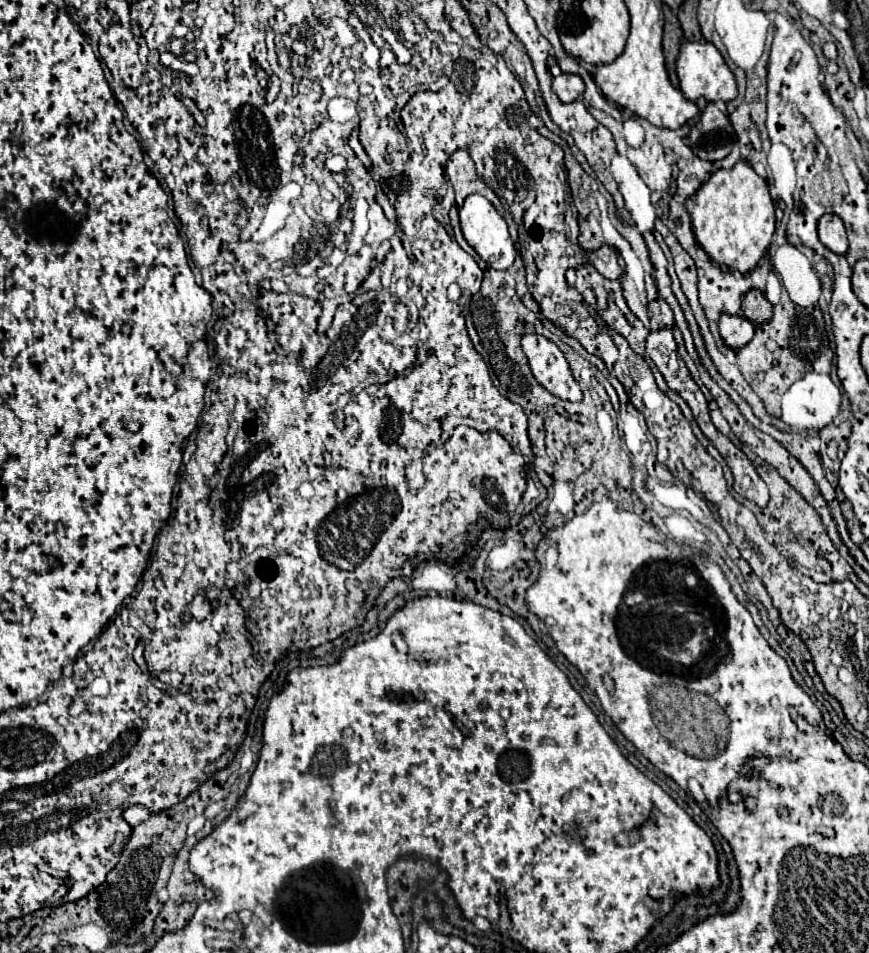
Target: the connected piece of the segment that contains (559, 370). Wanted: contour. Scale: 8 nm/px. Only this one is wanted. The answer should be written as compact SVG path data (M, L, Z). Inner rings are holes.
M542 334L522 336L522 350L536 380L554 396L570 402L582 400L582 390L574 380L564 352Z

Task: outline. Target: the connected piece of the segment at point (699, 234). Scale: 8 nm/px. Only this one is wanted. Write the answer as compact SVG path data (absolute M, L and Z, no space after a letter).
M740 160L728 170L720 168L714 172L710 180L686 200L686 210L692 218L696 240L714 262L746 274L766 256L774 234L774 202L766 180L760 178L748 162Z

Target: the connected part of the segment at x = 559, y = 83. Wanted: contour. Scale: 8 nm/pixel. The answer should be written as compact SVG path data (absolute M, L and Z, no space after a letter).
M562 74L562 76L554 78L552 88L562 102L574 102L582 96L586 86L578 74Z

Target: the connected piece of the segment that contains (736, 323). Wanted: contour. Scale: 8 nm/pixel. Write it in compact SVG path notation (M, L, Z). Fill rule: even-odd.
M720 316L718 328L720 336L732 350L742 348L754 336L754 324L750 320L744 320L744 316Z

